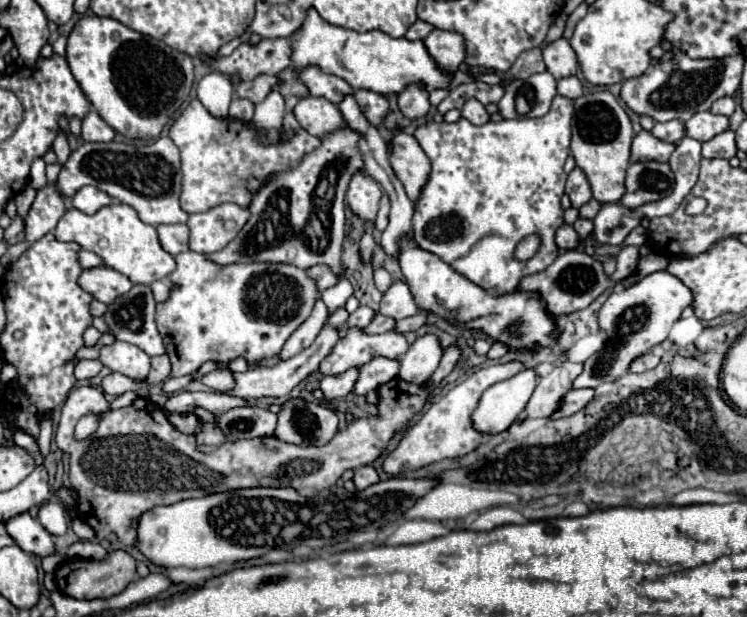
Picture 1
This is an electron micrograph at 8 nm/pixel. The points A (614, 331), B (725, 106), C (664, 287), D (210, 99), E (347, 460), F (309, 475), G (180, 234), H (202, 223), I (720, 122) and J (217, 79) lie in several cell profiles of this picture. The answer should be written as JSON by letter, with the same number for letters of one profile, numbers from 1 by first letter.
{"A":1,"B":2,"C":1,"D":3,"E":4,"F":4,"G":5,"H":6,"I":7,"J":3}

